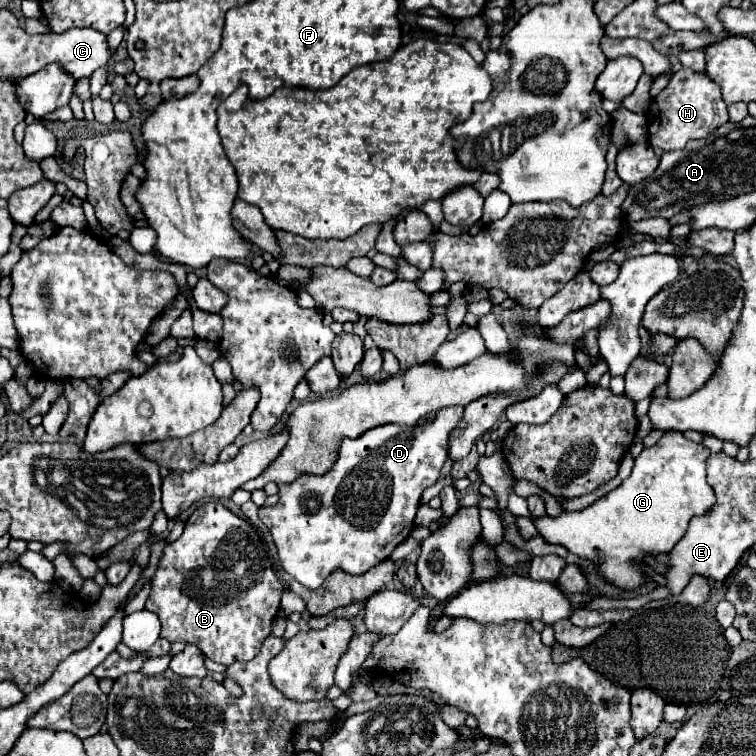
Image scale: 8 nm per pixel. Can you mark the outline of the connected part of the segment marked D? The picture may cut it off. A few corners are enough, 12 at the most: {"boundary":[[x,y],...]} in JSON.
{"boundary":[[464,408],[344,438],[260,520],[316,590],[410,536]]}

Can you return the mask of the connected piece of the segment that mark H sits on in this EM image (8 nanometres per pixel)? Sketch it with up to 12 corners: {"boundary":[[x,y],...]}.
{"boundary":[[680,68],[648,112],[650,144],[684,148],[728,122],[720,86]]}

